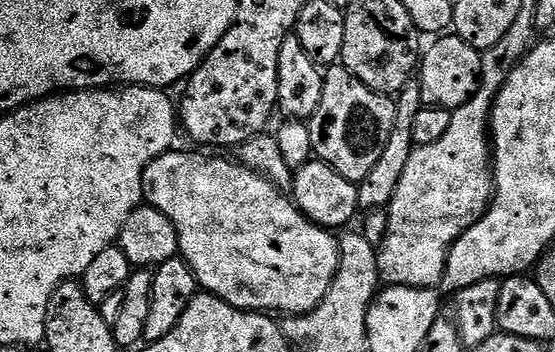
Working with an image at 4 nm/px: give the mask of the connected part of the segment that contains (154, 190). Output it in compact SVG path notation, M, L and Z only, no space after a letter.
M172 148L166 154L159 155L152 160L144 170L142 201L148 206L157 208L157 212L165 212L165 216L169 216L169 220L173 220L173 228L177 228L179 254L189 264L189 268L193 268L195 279L198 280L200 287L206 293L215 294L238 310L274 312L276 315L283 314L282 316L302 316L316 310L321 304L321 300L325 300L329 288L339 275L339 238L336 235L331 235L334 233L330 229L321 227L315 222L310 222L300 212L294 201L264 174L257 173L256 170L252 170L250 166L245 166L238 160L230 162L227 158L214 158L211 155L214 153L211 152L195 153L199 154L190 154L187 150Z

